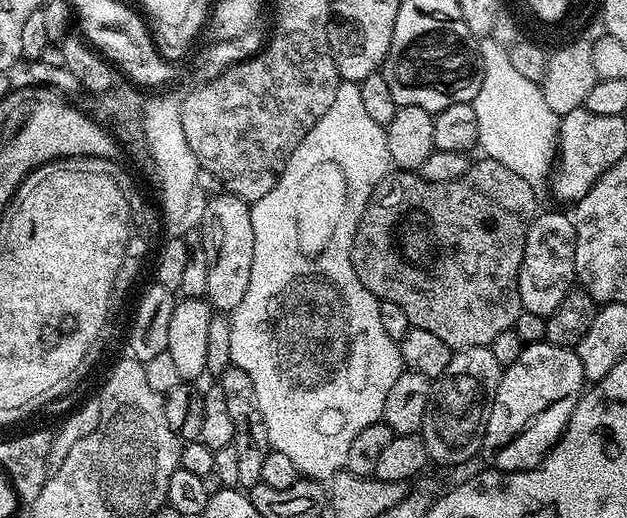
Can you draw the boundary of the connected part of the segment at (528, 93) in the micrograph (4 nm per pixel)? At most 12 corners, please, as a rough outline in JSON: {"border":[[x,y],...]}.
{"border":[[479,41],[479,147],[534,186],[560,122],[507,48]]}

